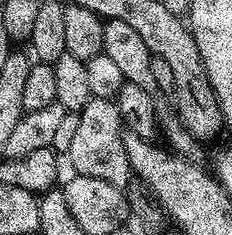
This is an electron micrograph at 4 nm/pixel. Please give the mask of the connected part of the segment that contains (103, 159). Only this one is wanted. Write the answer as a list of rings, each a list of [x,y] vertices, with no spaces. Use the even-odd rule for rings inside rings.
[[[92,96],[90,102],[78,114],[78,129],[65,154],[66,159],[71,159],[70,171],[85,178],[101,178],[101,182],[109,182],[109,186],[126,189],[127,183],[132,183],[133,173],[129,158],[125,158],[125,125],[119,113],[118,103],[115,100]]]

